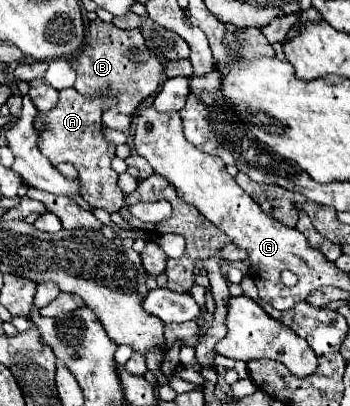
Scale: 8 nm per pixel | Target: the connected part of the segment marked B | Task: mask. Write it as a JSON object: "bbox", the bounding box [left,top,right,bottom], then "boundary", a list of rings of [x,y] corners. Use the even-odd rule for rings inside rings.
{"bbox":[70,19,166,131],"boundary":[[[102,19],[90,21],[86,47],[70,63],[78,71],[78,77],[74,83],[76,91],[80,91],[82,95],[100,95],[104,89],[108,89],[110,93],[118,95],[118,99],[120,99],[118,107],[102,113],[102,125],[110,127],[110,129],[118,129],[118,131],[126,131],[130,127],[130,117],[132,117],[134,109],[138,107],[138,103],[142,99],[146,99],[160,87],[164,69],[166,69],[162,63],[162,57],[158,57],[154,53],[146,53],[146,43],[144,43],[140,29],[124,31],[124,29],[118,29],[114,23],[106,23]],[[130,47],[140,49],[138,63],[132,63],[128,59]]]}

